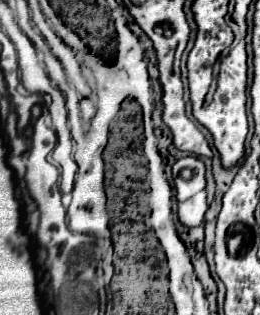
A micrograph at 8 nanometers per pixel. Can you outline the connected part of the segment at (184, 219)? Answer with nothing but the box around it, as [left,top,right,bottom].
[179,191,207,227]

